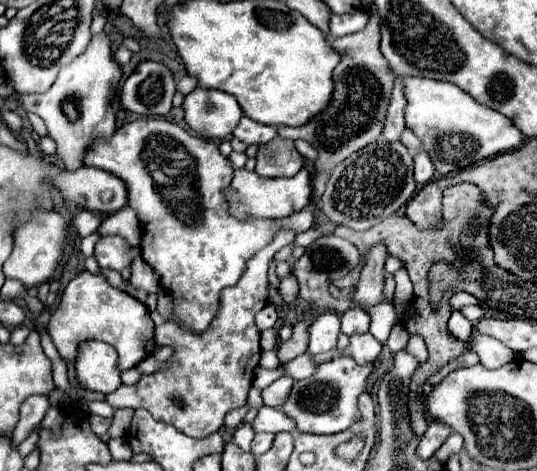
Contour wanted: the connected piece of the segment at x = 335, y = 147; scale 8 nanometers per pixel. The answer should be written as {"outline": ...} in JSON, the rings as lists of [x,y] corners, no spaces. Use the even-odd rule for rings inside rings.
{"outline":[[[371,17],[363,31],[335,39],[331,43],[331,47],[341,55],[341,61],[333,71],[335,89],[333,89],[333,97],[331,97],[329,105],[321,113],[317,113],[313,119],[309,119],[309,123],[305,123],[301,127],[279,127],[281,137],[301,137],[319,151],[319,157],[315,161],[317,175],[323,171],[331,171],[337,163],[347,159],[351,153],[363,149],[365,145],[373,143],[381,135],[391,91],[393,91],[393,69],[389,67],[387,59],[379,51],[379,17]]]}

